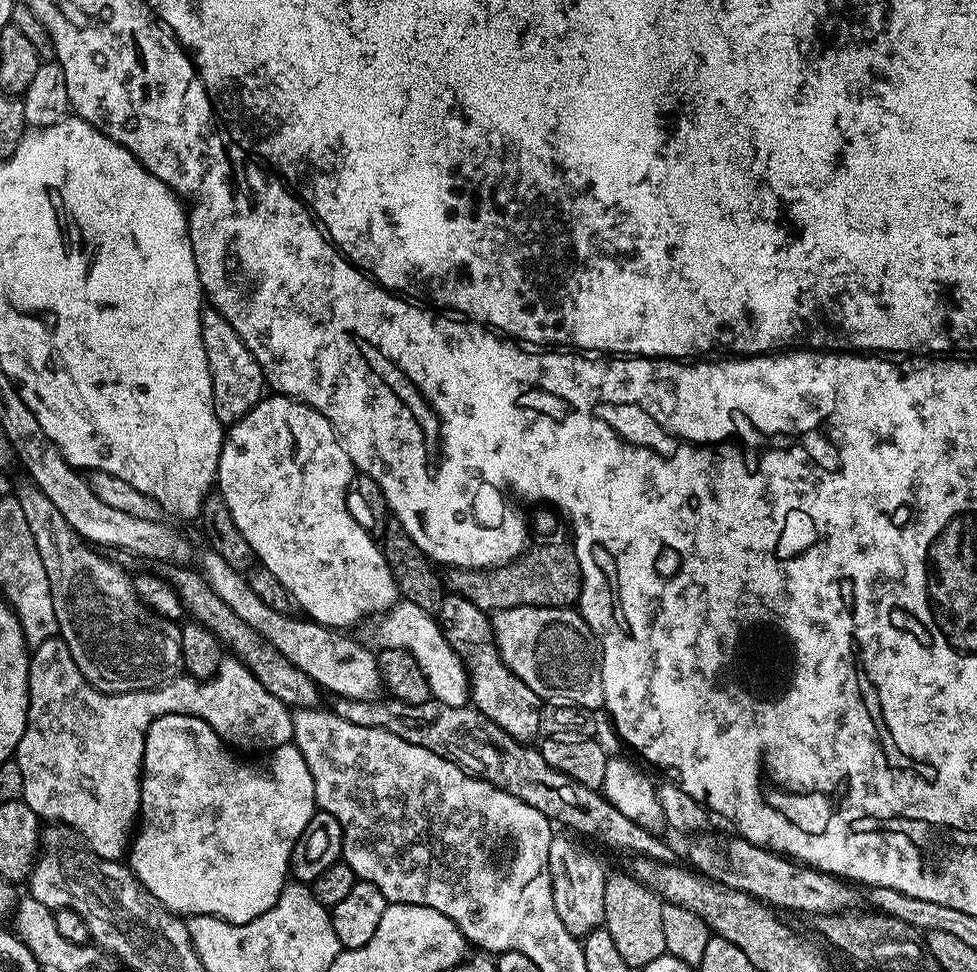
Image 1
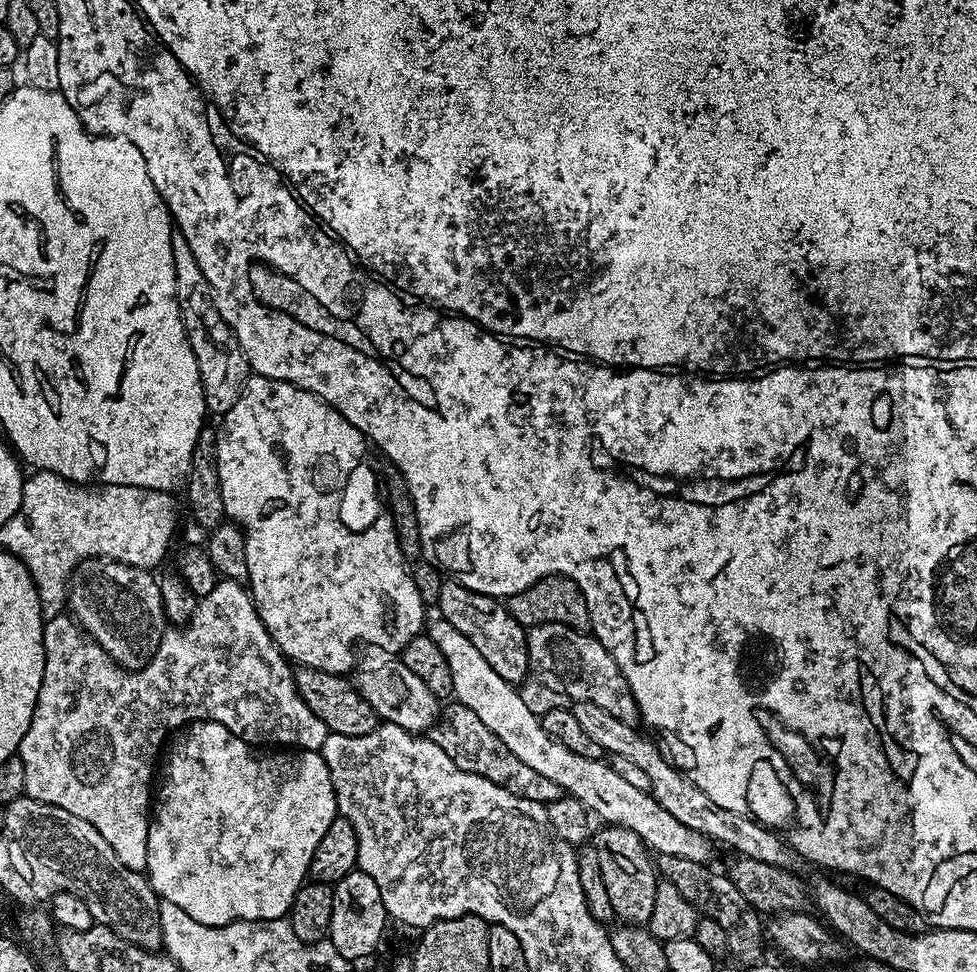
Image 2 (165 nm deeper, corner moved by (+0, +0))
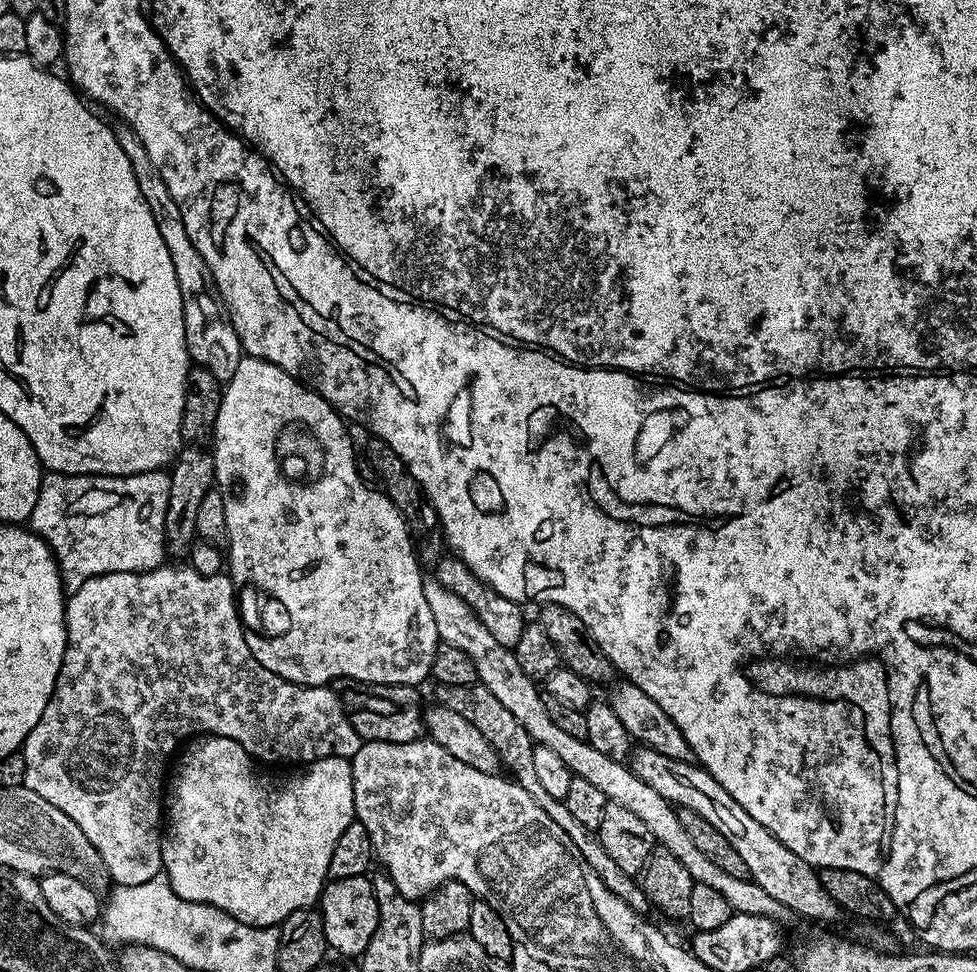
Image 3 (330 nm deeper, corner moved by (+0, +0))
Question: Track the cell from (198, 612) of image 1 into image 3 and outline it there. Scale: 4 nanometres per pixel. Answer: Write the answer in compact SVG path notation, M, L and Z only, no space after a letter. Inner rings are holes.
M360 680L351 681L347 687L342 692L342 700L361 741L401 744L414 742L425 735L424 712L415 687L406 684L364 684Z

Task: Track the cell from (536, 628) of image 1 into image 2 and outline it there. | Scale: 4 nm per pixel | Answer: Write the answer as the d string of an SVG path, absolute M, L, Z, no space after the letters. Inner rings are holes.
M558 622L538 624L527 629L527 633L528 667L539 674L544 683L566 694L569 701L592 702L602 706L603 710L621 722L635 725L640 720L640 711L626 678L618 670L606 646L602 646L595 636Z

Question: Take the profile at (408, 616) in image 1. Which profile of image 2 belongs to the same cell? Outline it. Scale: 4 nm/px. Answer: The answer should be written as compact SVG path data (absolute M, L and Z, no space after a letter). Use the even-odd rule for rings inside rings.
M443 618L429 619L426 624L426 635L432 639L434 646L446 654L446 666L450 666L452 679L452 696L455 703L466 706L478 714L478 718L506 747L526 762L538 774L550 778L550 782L558 782L561 793L582 802L593 817L601 816L605 825L617 824L623 828L634 830L642 838L642 842L653 853L660 856L673 856L674 858L690 858L690 862L708 864L711 861L713 841L701 833L682 826L677 819L664 810L649 791L643 792L636 789L632 783L626 782L618 770L612 768L611 763L603 759L582 758L582 754L574 754L574 750L566 750L562 742L550 738L540 724L540 717L530 714L530 709L525 706L519 691L513 685L507 684L493 668L481 652L461 634L454 630L450 622Z

